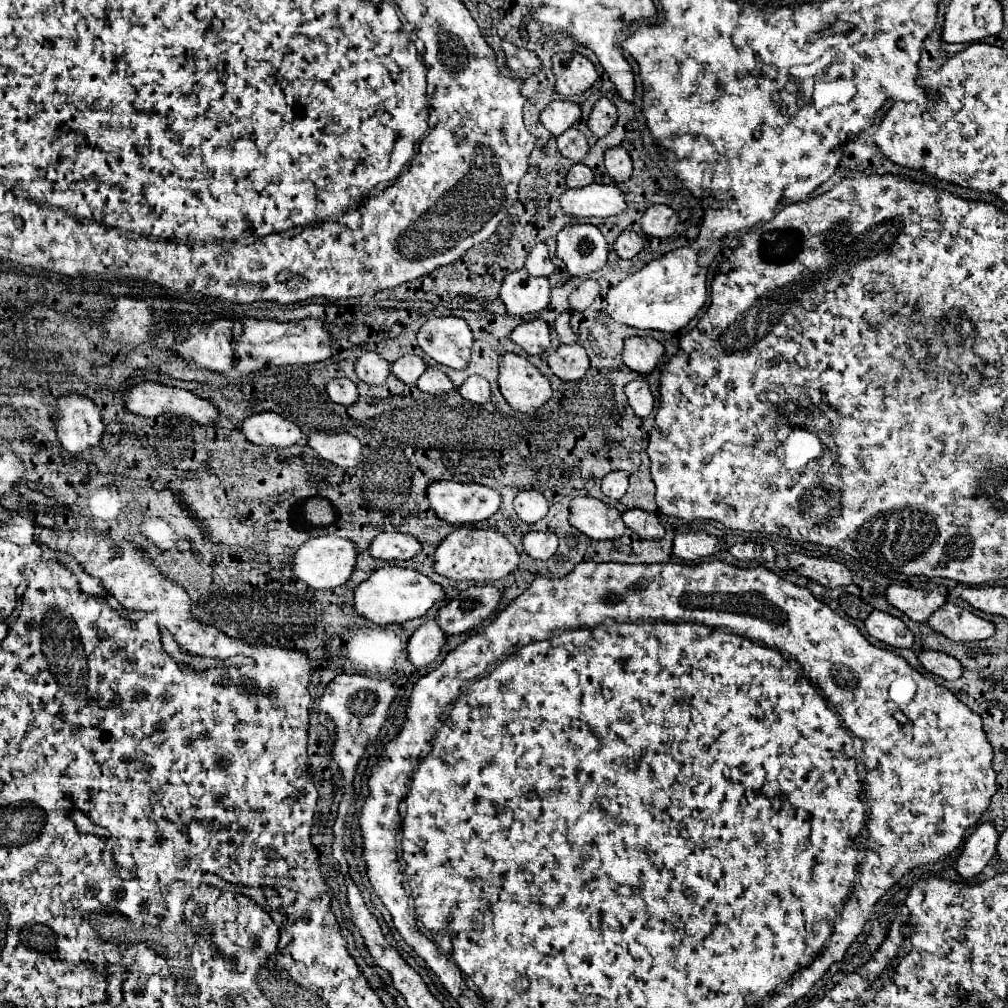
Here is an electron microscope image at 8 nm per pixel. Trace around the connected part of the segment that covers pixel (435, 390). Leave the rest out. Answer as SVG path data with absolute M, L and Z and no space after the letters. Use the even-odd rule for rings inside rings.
M428 367L424 371L424 375L416 381L416 387L424 393L432 393L432 395L442 395L442 393L448 393L454 389L452 381L448 379L448 375L440 369L434 369L434 367Z

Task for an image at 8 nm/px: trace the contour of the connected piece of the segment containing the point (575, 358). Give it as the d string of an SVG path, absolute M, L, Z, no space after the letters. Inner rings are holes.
M562 343L554 353L548 355L548 365L556 377L564 381L578 381L588 371L588 355L578 343Z

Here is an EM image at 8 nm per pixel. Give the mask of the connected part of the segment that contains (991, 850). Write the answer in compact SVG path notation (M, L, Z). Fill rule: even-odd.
M982 823L966 839L962 855L956 863L956 869L962 877L976 877L992 859L998 845L998 831L994 823Z

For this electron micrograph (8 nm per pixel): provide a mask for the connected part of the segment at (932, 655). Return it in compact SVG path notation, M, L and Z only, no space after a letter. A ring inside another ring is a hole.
M922 651L918 655L920 663L934 675L940 675L946 681L956 681L962 677L962 665L958 659L942 653L942 651Z

